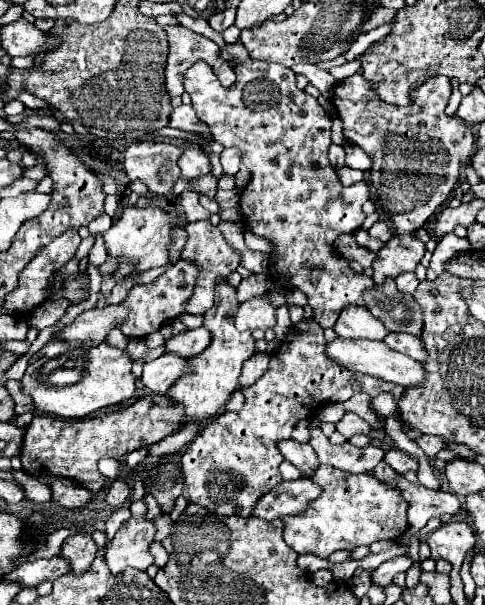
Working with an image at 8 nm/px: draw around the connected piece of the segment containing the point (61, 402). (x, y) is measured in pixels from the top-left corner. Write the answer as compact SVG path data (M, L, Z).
M100 344L90 350L88 370L84 370L80 382L62 388L48 386L40 380L40 370L32 370L32 372L26 372L22 384L24 384L24 390L34 398L36 412L56 416L56 418L80 420L90 416L96 410L102 410L114 404L124 404L126 400L136 398L134 380L136 378L132 374L132 360L122 350L108 344Z

